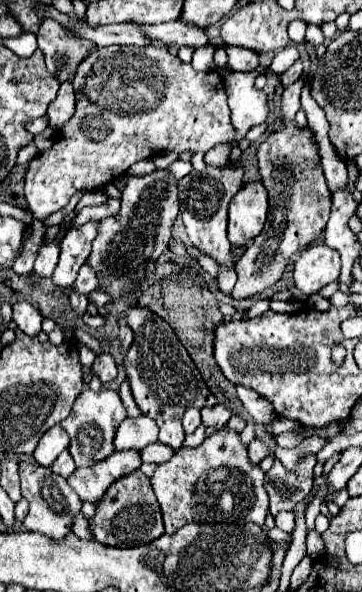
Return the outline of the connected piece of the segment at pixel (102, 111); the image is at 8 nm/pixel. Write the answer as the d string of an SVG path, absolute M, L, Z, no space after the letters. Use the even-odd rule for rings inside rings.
M110 45L100 47L88 55L72 81L76 91L76 113L62 129L62 137L54 145L30 161L26 173L26 201L28 209L36 217L32 229L44 229L40 223L44 217L60 211L68 205L78 189L98 189L108 181L122 177L130 165L140 159L152 157L160 151L208 151L218 143L234 143L230 109L226 103L226 91L222 77L216 71L198 73L192 65L182 63L166 47L134 47L134 45Z

